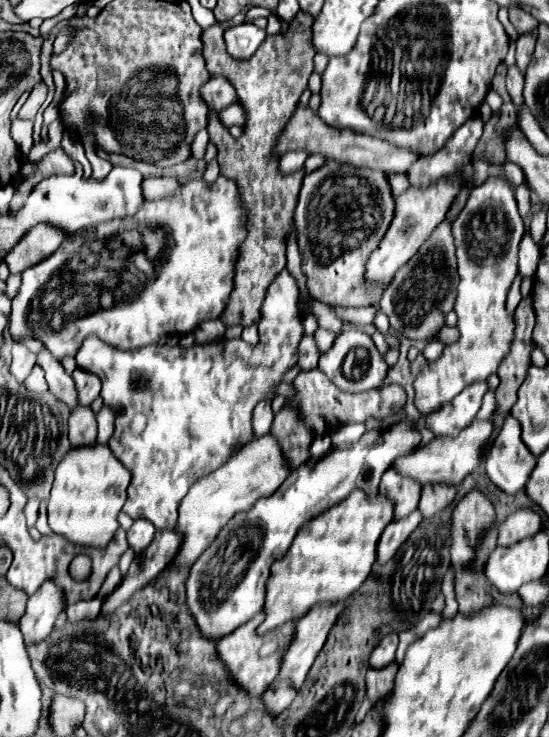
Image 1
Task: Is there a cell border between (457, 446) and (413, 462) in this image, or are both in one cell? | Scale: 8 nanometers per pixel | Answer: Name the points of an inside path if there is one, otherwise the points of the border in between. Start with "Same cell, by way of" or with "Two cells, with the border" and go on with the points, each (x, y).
Same cell, by way of (437, 462)

